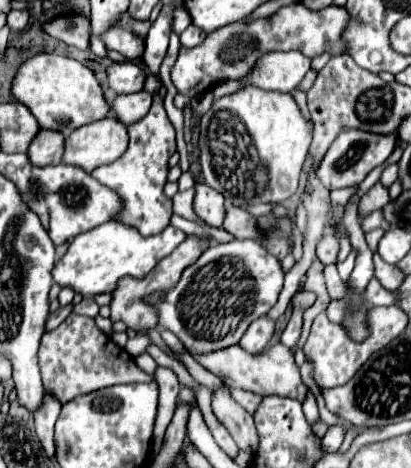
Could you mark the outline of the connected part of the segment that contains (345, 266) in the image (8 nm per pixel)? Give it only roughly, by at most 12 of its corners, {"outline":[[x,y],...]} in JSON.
{"outline":[[352,250],[348,258],[338,264],[340,278],[346,280],[354,268],[358,252]]}

